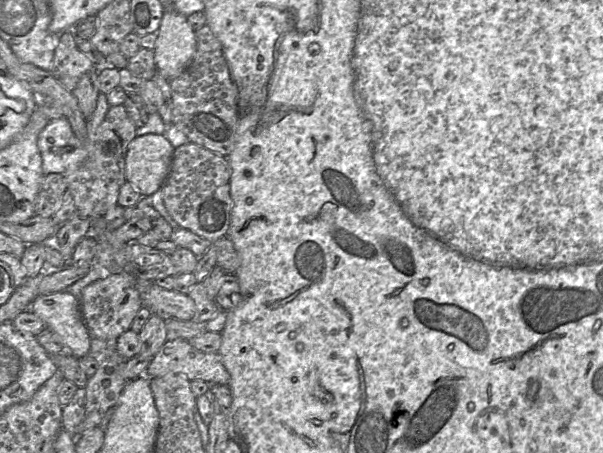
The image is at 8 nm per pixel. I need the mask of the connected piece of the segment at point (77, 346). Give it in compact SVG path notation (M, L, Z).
M61 291L38 295L30 310L46 323L48 329L61 337L66 351L75 358L88 355L91 337L82 318L79 301L72 294Z

